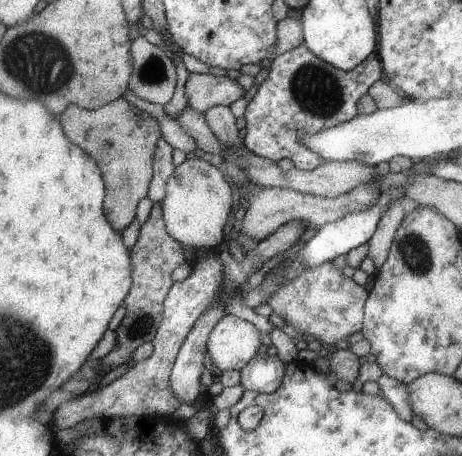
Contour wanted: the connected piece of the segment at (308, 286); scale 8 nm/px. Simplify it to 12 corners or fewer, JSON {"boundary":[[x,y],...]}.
{"boundary":[[328,260],[266,303],[320,353],[362,328],[366,287]]}

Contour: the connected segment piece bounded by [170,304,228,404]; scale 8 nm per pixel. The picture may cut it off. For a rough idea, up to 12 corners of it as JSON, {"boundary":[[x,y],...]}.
{"boundary":[[210,306],[178,351],[170,390],[192,404],[200,394],[212,328],[228,312]]}

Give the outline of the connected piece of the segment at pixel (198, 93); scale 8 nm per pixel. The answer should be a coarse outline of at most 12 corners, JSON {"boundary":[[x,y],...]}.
{"boundary":[[189,73],[188,105],[200,114],[246,92],[226,75]]}

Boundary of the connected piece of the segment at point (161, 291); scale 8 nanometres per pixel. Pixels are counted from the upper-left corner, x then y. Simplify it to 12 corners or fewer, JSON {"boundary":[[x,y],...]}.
{"boundary":[[153,205],[132,247],[136,288],[101,374],[155,339],[186,248]]}

